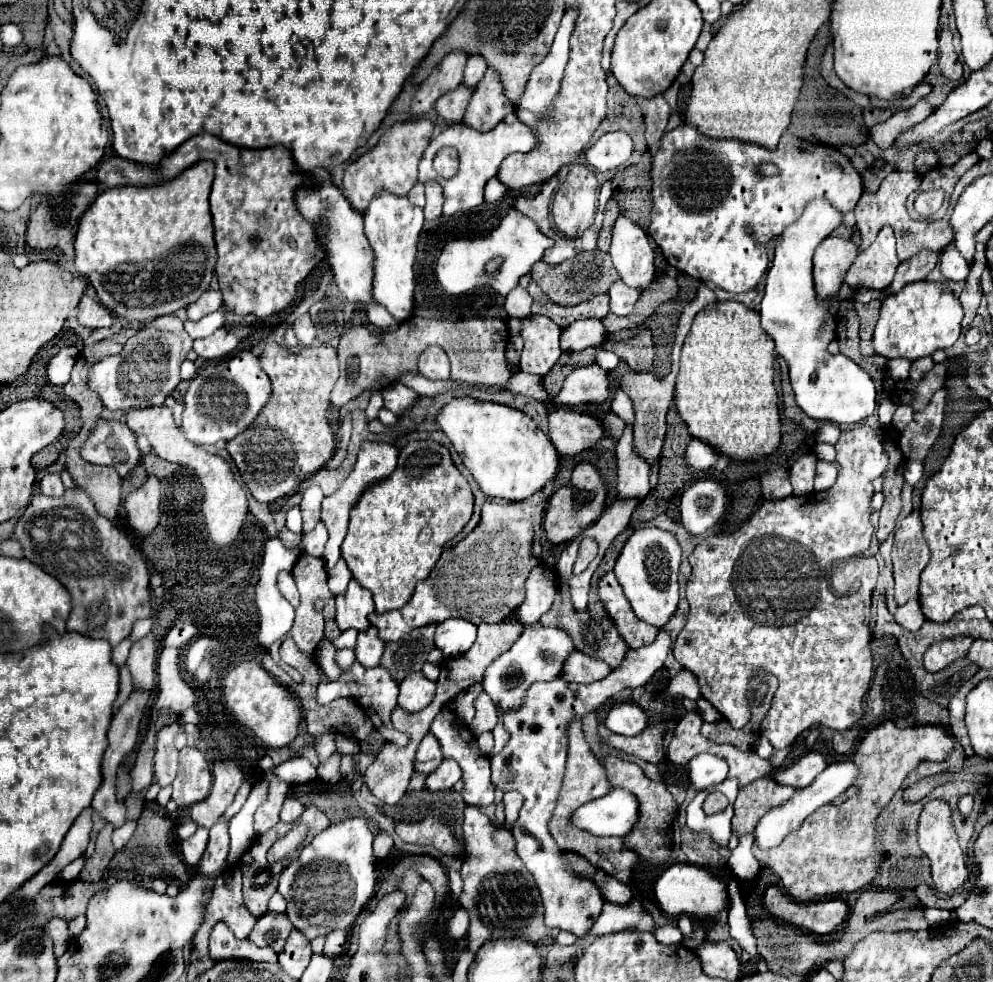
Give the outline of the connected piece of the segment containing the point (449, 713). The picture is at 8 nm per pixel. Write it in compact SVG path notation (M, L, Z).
M442 709L440 713L433 720L430 732L438 739L443 758L454 759L458 761L458 765L462 767L462 775L464 775L464 789L462 789L462 797L466 797L466 805L478 805L478 807L484 807L484 805L490 805L494 801L494 785L490 781L490 759L478 749L478 743L474 741L468 743L464 739L464 725L460 723L460 719L456 717L456 713L452 709Z

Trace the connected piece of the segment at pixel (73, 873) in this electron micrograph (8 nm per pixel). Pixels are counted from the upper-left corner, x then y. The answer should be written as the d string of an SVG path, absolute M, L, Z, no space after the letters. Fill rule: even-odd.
M78 857L76 861L72 861L72 863L68 863L62 871L60 871L60 877L62 879L66 879L66 881L72 881L72 879L76 879L78 877L78 873L82 871L82 867L84 867L84 857Z

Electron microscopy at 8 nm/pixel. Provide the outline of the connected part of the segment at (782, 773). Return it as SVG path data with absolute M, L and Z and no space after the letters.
M812 751L808 755L804 755L798 763L794 763L792 767L782 767L772 771L772 775L768 775L770 779L774 779L780 785L788 785L788 787L806 787L808 783L812 783L816 779L816 775L820 775L826 769L826 761L820 753Z

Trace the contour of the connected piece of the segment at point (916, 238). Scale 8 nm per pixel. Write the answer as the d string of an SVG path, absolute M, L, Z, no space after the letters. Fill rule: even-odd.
M894 171L890 173L880 189L876 193L868 193L864 191L856 209L854 209L854 215L856 215L856 227L862 235L862 245L860 249L864 251L878 235L878 231L884 227L884 225L890 225L894 229L894 235L896 235L896 241L898 241L898 259L900 261L906 261L914 255L918 255L922 249L930 249L934 253L940 253L948 243L954 241L954 233L952 233L952 227L948 223L948 217L944 219L938 219L938 221L914 221L908 211L906 211L906 199L912 191L916 191L922 183L922 177L918 173L902 173L902 171Z

